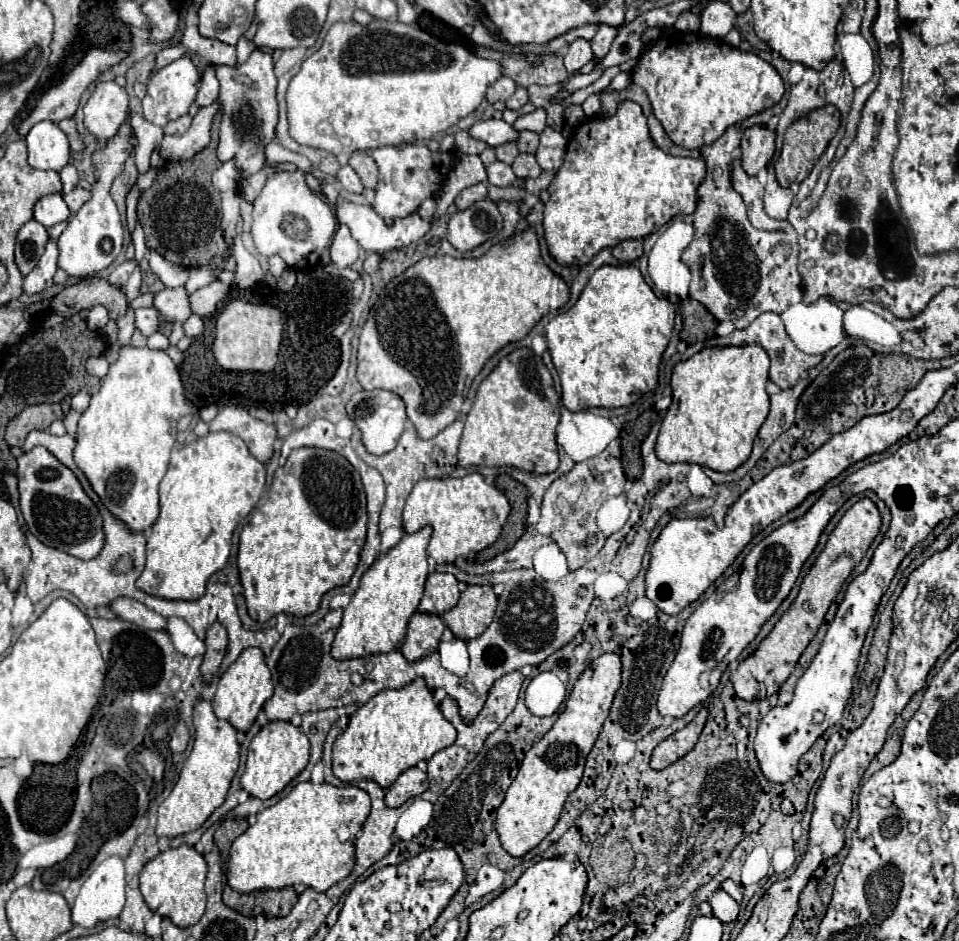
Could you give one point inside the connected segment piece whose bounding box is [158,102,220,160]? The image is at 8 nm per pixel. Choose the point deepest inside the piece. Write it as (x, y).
(183, 147)

